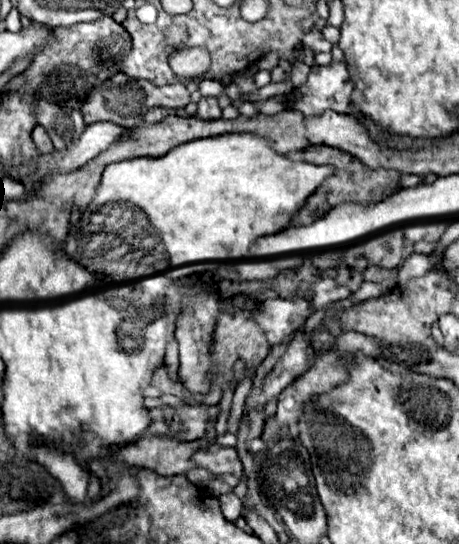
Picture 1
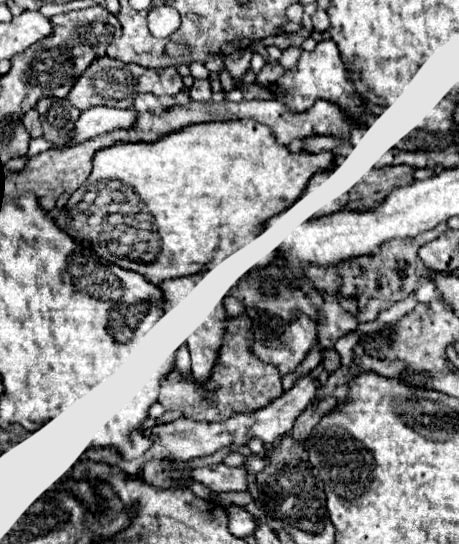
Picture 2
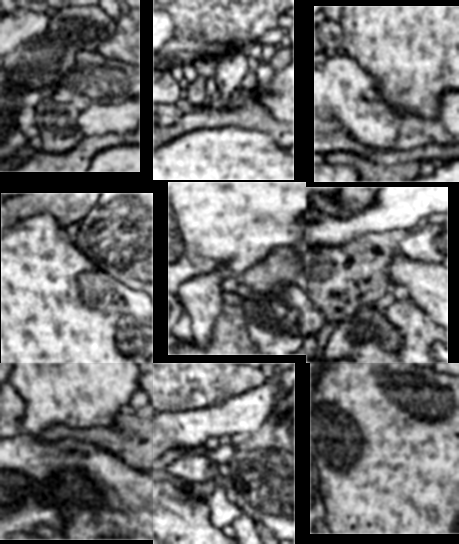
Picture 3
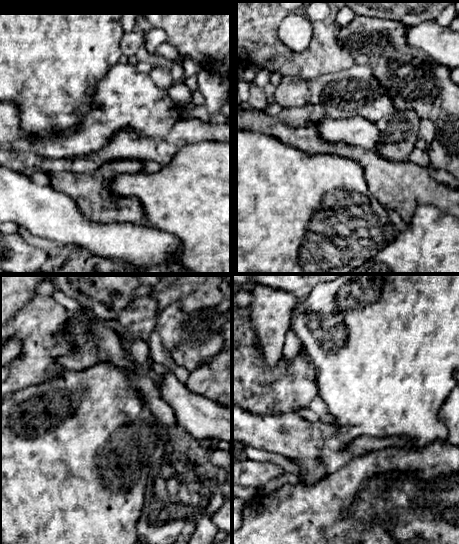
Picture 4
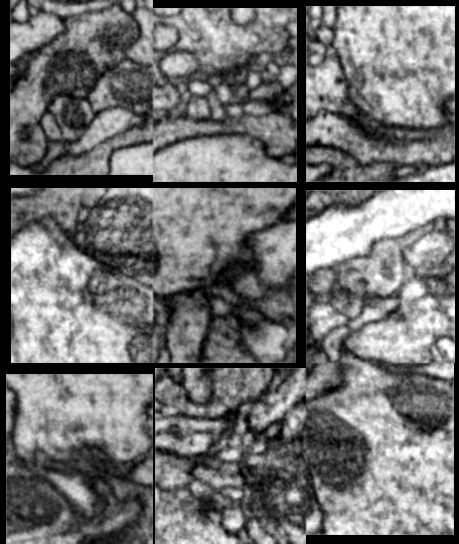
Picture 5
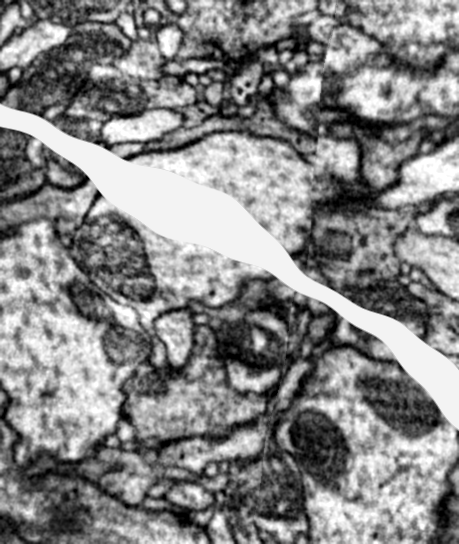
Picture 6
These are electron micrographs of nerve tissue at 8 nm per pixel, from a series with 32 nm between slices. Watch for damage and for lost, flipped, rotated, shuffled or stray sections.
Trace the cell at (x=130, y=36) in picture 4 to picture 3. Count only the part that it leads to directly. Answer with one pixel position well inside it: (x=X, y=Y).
(x=329, y=32)

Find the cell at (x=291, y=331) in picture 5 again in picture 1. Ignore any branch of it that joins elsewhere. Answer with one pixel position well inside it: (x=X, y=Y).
(x=282, y=317)

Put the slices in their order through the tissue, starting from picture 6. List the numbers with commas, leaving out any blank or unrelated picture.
6, 3, 4, 2, 5, 1

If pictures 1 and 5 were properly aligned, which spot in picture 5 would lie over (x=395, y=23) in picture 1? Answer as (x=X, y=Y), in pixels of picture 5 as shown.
(x=388, y=22)

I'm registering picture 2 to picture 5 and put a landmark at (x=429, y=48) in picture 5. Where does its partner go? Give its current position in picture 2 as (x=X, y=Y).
(x=422, y=29)

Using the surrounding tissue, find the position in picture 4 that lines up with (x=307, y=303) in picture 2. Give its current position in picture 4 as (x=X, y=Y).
(x=161, y=300)

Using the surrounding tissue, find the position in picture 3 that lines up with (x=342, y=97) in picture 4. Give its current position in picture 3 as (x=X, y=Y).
(x=110, y=85)

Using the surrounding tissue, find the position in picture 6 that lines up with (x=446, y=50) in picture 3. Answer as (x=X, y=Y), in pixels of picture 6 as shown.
(x=453, y=12)

